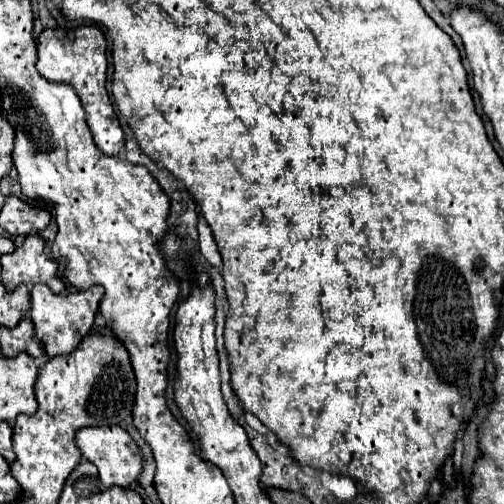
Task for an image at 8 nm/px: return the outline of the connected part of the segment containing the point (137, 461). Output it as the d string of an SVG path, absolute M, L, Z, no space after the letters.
M84 427L76 433L76 445L90 463L98 467L100 481L104 485L130 487L132 481L142 473L142 453L136 441L122 427Z

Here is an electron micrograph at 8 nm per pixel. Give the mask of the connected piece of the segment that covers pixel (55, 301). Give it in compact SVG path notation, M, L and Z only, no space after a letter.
M46 285L32 287L32 291L30 291L30 305L32 305L30 319L34 323L36 337L44 345L48 357L66 355L78 347L78 343L84 339L84 335L88 335L92 329L94 315L98 311L98 303L100 303L102 295L104 295L102 287L90 287L86 291L76 291L76 293L68 293L68 295L62 295L62 293L56 295Z

